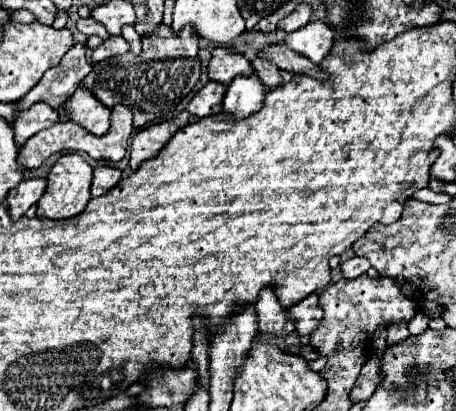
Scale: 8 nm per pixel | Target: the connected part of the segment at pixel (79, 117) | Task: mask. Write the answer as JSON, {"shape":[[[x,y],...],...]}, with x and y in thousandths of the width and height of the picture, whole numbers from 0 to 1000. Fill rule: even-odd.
{"shape":[[[171,212],[136,265],[154,294],[184,309],[202,328],[228,328],[241,309],[241,265],[232,265],[189,212]]]}

